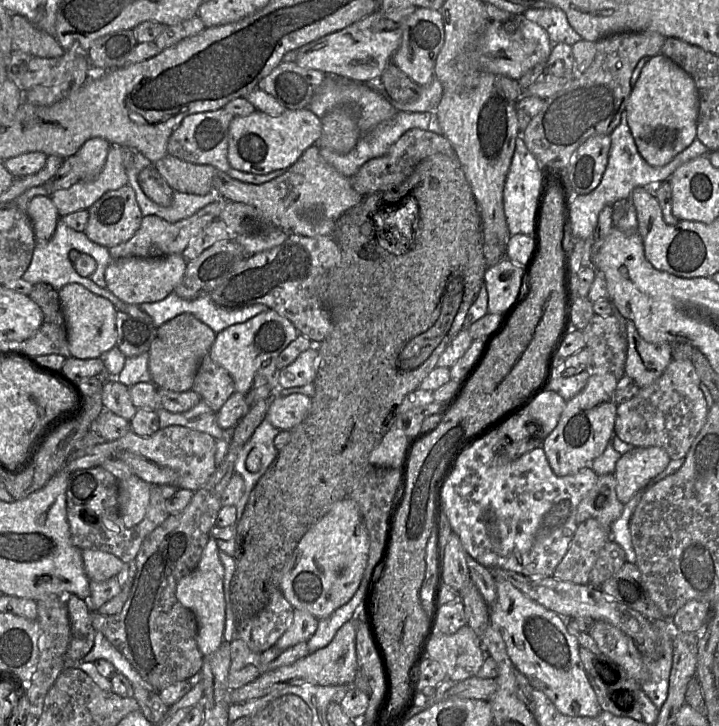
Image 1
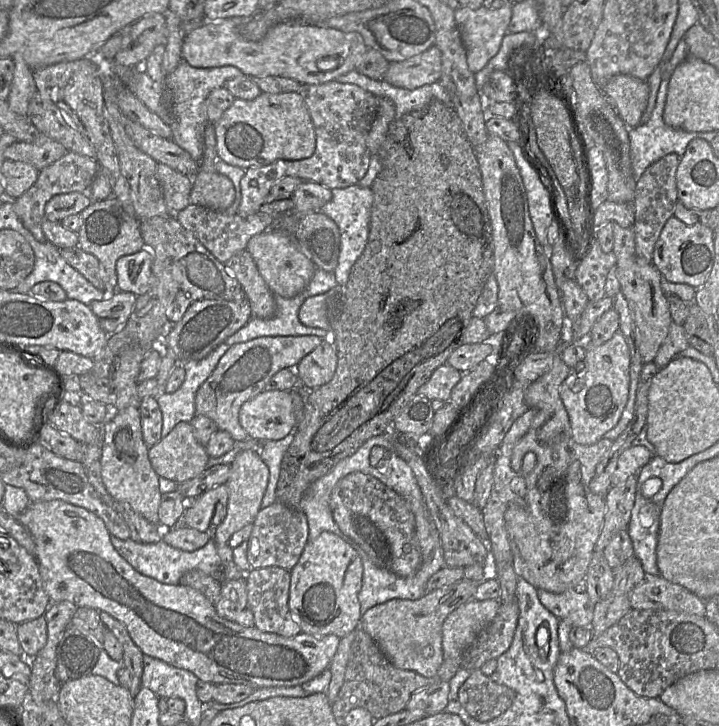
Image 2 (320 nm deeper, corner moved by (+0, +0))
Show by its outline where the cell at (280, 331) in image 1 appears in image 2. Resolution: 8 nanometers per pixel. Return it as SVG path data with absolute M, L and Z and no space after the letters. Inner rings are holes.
M315 335L262 336L230 346L212 374L197 391L196 415L211 418L218 429L228 432L234 441L248 439L248 434L240 424L241 406L264 391L275 373L284 368L295 370L301 359L314 350L322 340Z

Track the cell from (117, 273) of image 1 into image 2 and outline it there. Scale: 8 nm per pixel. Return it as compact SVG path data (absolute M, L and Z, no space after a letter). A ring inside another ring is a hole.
M147 247L120 257L116 263L117 290L140 296L152 286L153 255Z

